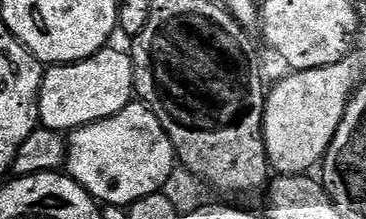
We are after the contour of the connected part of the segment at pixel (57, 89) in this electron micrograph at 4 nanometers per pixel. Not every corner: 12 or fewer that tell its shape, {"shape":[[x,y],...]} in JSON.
{"shape":[[105,47],[45,68],[39,124],[71,131],[134,101],[132,59]]}

